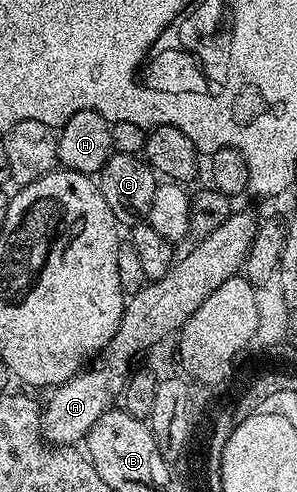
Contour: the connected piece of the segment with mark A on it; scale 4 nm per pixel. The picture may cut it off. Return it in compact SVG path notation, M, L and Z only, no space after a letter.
M235 210L230 218L224 221L224 225L220 225L220 229L212 229L212 233L201 236L195 242L198 244L183 259L181 256L171 266L169 273L164 277L147 282L146 287L140 289L140 293L127 298L126 308L122 314L122 324L114 340L102 350L101 355L93 360L89 369L79 371L69 381L61 383L59 387L53 388L49 392L50 400L42 407L42 437L47 443L69 447L81 444L85 440L92 425L96 425L96 421L100 421L102 414L115 406L114 398L117 400L123 394L127 378L132 371L130 362L141 351L156 346L161 339L168 338L170 334L173 336L175 333L181 332L188 317L192 317L192 313L196 313L196 309L200 309L200 305L204 305L204 301L208 301L208 297L212 297L212 293L216 293L216 289L220 289L220 285L224 285L224 281L228 281L233 275L237 275L243 270L246 254L249 253L258 226L256 219L253 219L248 212Z

